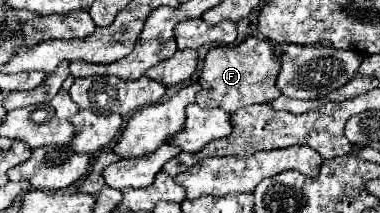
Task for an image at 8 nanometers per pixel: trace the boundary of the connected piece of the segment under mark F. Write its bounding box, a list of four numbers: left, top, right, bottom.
[197,37,281,113]

